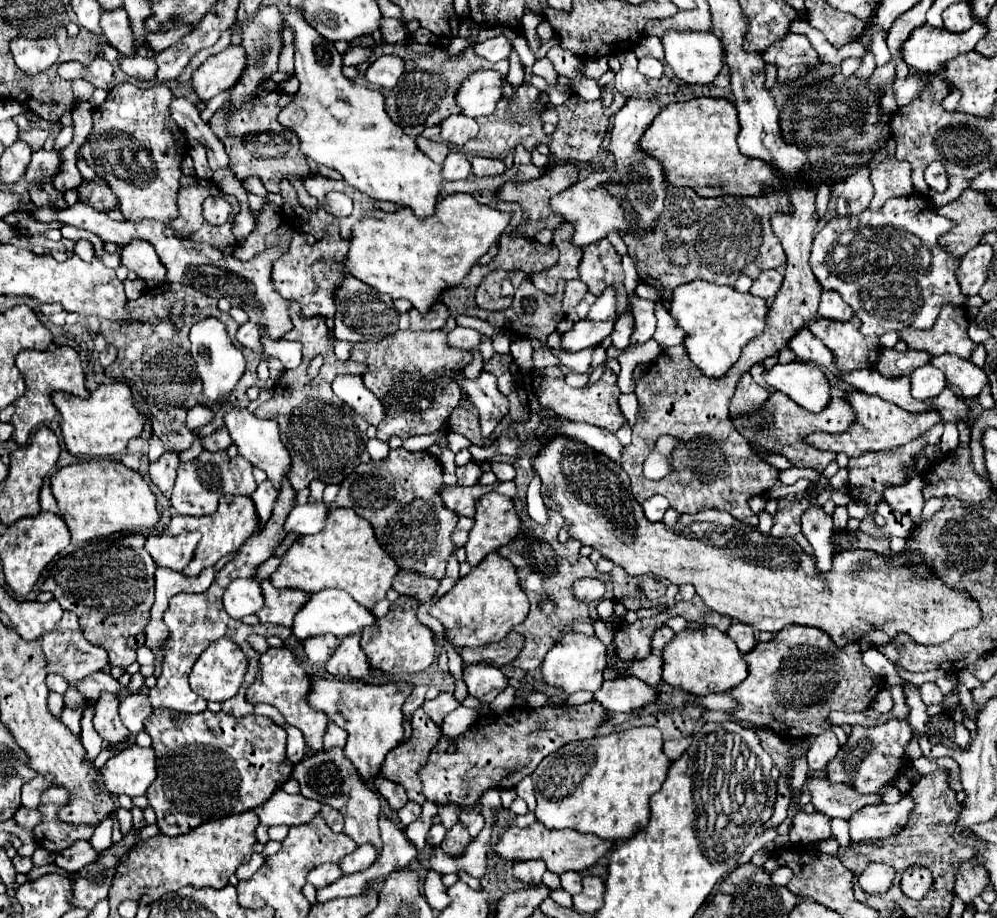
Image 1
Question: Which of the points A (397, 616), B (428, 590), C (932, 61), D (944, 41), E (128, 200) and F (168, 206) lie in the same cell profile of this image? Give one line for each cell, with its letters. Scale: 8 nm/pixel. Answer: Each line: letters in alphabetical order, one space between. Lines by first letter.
A
B
C D
E F

